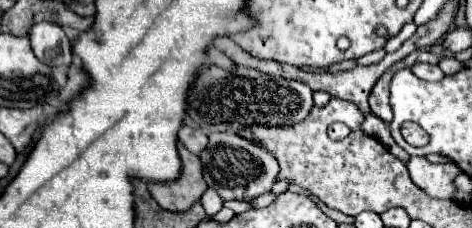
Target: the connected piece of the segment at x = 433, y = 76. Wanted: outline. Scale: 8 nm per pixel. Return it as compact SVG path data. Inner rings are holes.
M414 64L410 70L420 80L426 80L426 82L438 82L438 80L444 78L444 72L438 66L432 66L432 64Z

